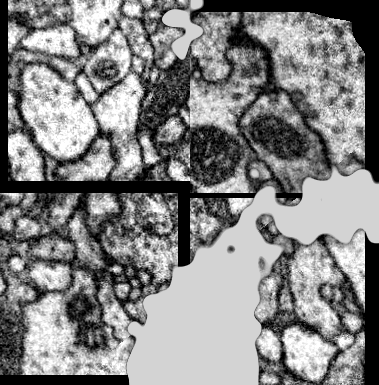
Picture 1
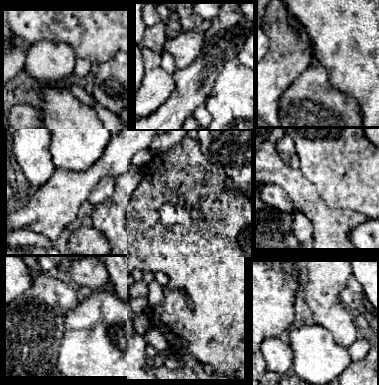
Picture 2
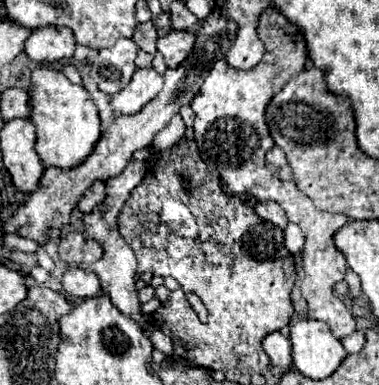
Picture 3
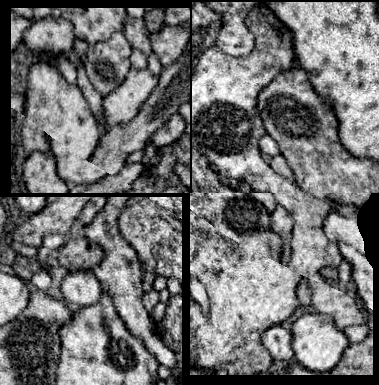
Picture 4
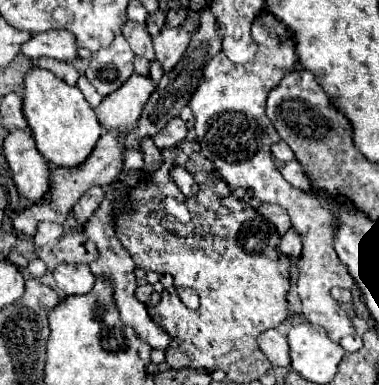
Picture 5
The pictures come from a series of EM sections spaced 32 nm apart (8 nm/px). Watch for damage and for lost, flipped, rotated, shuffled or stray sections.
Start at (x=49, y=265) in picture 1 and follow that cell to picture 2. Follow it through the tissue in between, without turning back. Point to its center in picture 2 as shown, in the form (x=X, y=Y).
(x=89, y=272)

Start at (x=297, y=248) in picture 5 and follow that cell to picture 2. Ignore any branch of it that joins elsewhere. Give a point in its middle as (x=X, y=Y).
(x=302, y=226)

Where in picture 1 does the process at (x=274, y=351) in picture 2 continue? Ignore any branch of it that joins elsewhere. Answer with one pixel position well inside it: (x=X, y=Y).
(x=269, y=344)

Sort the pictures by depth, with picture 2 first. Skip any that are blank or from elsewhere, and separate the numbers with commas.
2, 3, 4, 5, 1

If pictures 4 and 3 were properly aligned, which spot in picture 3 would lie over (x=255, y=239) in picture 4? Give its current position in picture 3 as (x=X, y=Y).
(x=268, y=261)

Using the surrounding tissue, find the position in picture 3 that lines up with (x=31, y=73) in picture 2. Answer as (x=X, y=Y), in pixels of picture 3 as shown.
(x=29, y=57)

